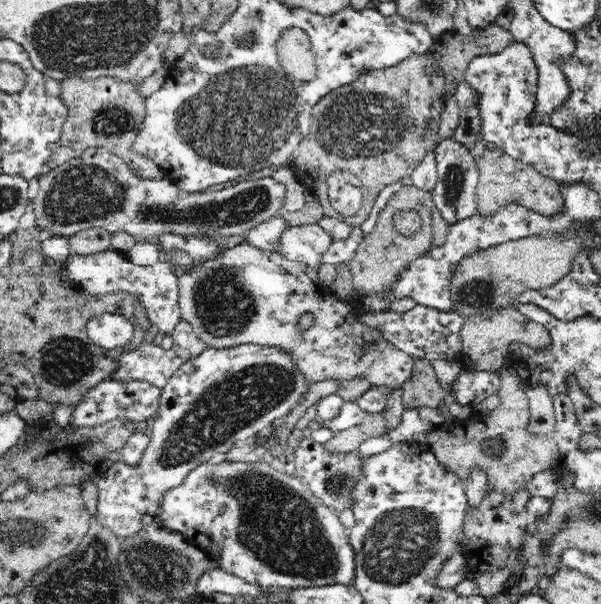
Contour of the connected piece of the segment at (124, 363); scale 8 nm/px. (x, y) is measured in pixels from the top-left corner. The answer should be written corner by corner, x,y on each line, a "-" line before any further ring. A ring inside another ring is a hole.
143,342
120,356
114,377
118,380
143,380
163,388
181,363
172,348
165,350
153,343

